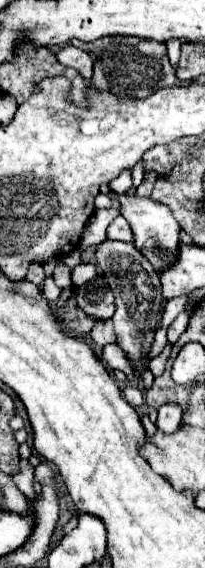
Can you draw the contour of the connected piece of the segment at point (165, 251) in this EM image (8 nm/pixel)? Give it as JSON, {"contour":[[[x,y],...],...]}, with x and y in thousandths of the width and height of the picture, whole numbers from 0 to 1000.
{"contour":[[[576,343],[585,354],[585,379],[644,393],[654,431],[732,456],[761,477],[829,467],[859,456],[868,428],[878,428],[878,396],[859,393],[839,371],[810,361],[741,354],[732,347],[663,347],[663,343]]]}

